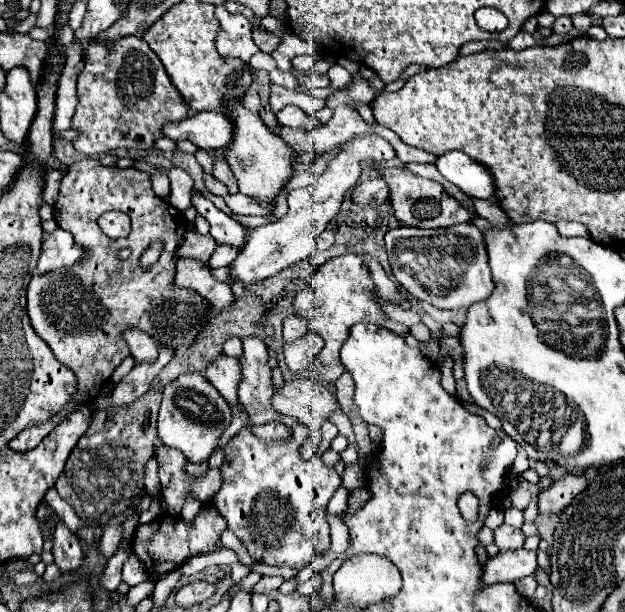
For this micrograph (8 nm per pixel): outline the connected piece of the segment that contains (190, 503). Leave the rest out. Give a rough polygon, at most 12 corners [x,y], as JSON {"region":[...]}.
{"region":[[199,500],[185,502],[181,510],[181,520],[191,520],[199,514],[201,504]]}

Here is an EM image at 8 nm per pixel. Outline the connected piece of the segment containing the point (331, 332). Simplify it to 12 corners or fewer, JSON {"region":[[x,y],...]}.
{"region":[[363,256],[315,270],[309,330],[323,350],[313,370],[335,382],[357,322],[383,324]]}

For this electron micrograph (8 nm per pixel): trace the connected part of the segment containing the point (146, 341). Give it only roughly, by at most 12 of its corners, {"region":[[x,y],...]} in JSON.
{"region":[[139,328],[123,330],[131,356],[137,362],[151,362],[157,344]]}

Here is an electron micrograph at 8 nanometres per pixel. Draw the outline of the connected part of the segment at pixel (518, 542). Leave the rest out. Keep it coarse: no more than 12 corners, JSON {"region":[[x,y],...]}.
{"region":[[501,524],[495,544],[503,550],[517,550],[525,542],[519,528]]}

